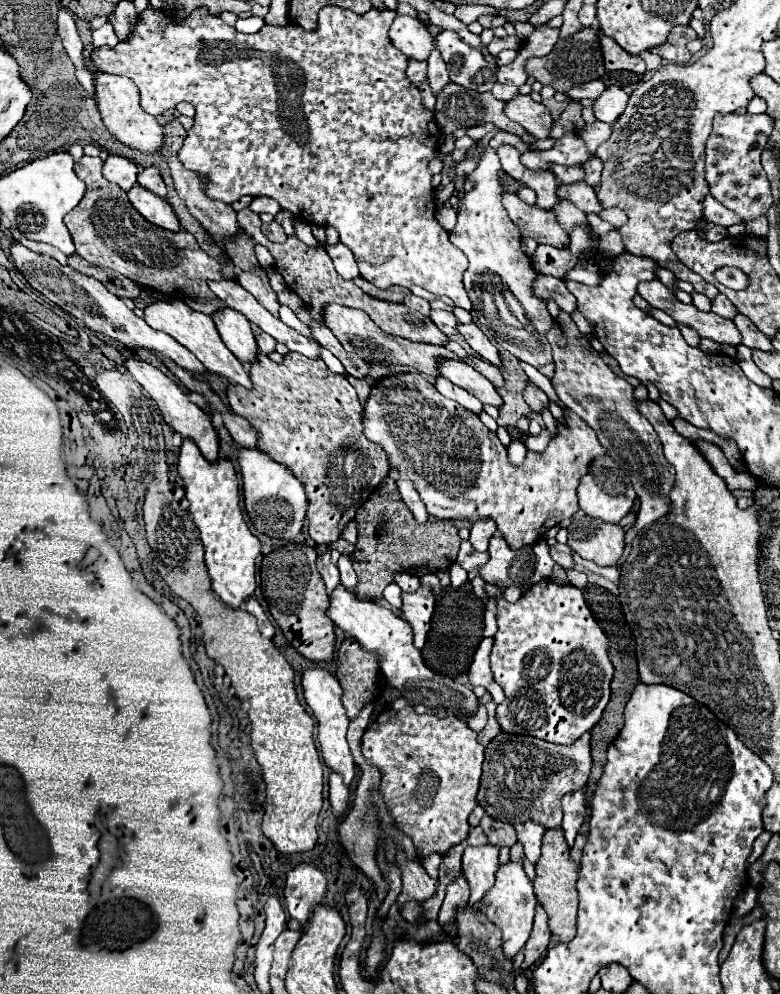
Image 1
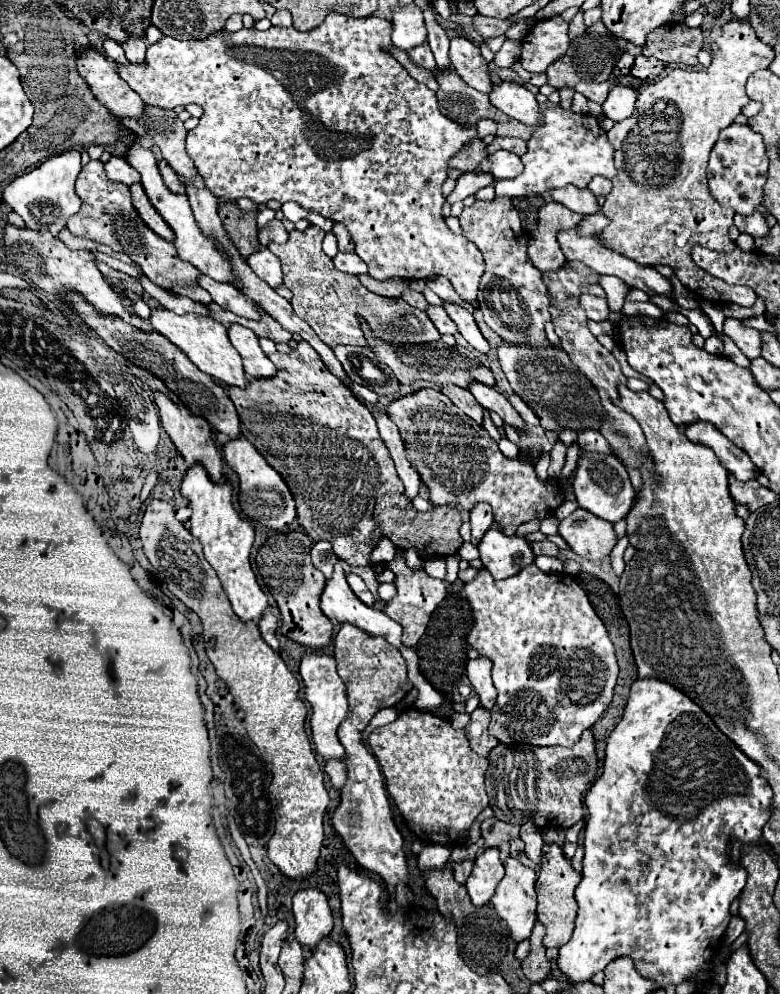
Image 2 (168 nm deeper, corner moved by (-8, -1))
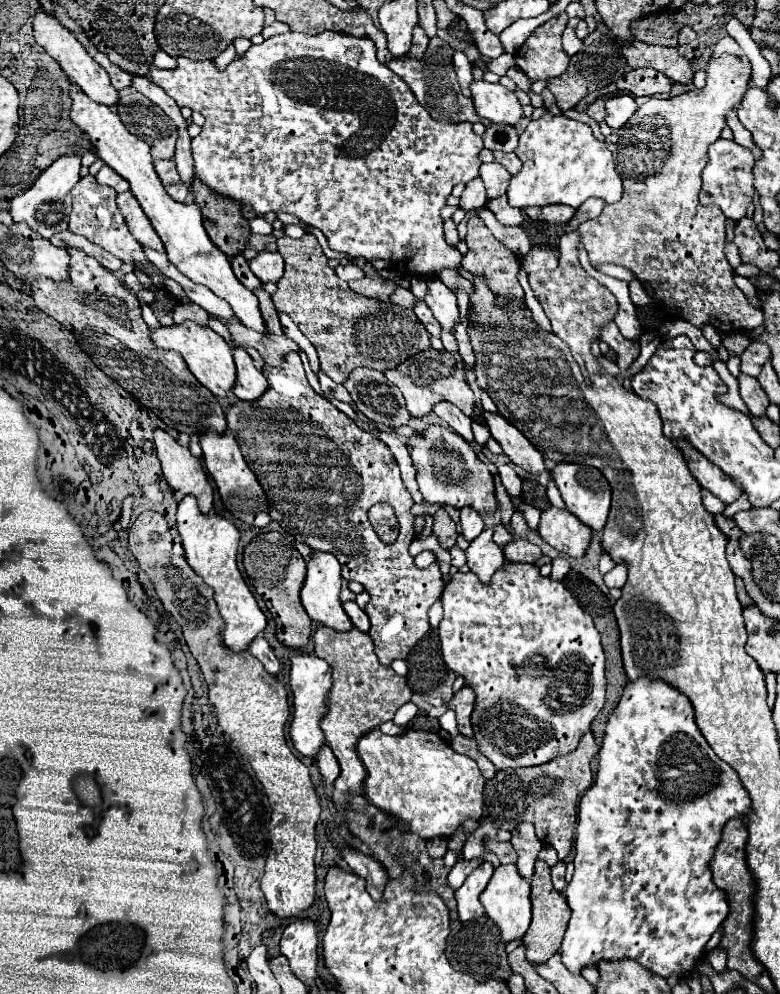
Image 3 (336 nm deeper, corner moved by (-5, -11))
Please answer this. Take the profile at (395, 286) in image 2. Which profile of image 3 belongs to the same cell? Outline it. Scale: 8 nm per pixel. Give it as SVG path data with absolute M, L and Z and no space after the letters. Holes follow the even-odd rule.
M363 277L359 281L351 281L349 287L355 293L361 293L365 297L377 297L381 301L387 301L397 285L389 279L383 279L383 277Z

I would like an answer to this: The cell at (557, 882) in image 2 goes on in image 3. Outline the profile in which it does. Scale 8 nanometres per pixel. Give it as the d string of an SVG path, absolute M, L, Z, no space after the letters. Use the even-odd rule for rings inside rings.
M537 861L535 863L535 873L533 873L533 881L531 881L531 903L533 903L533 919L531 925L523 937L523 945L527 949L527 961L533 965L541 965L547 963L561 947L563 935L565 935L565 927L567 927L567 919L571 917L571 911L567 907L567 901L563 899L563 895L553 891L553 883L551 883L551 875L549 875L551 867L545 861Z

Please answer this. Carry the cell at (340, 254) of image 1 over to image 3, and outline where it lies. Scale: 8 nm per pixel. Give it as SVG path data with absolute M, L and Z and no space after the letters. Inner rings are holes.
M347 263L347 265L339 265L337 269L337 275L343 279L343 281L353 281L353 279L363 279L365 273L361 267L353 265L353 263Z

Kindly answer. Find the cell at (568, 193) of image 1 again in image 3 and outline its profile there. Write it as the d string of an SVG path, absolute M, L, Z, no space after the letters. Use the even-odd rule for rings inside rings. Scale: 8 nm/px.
M545 205L545 207L527 207L523 209L523 213L535 221L565 225L575 215L575 209L567 205Z

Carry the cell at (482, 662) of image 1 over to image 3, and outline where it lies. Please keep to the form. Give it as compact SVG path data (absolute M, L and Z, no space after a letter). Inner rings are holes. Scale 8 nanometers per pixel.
M465 685L459 693L455 693L451 701L447 701L447 707L455 711L457 729L459 729L459 733L465 735L465 737L473 737L473 729L471 729L473 703L475 703L475 693L471 693L471 689L469 689L467 685Z

